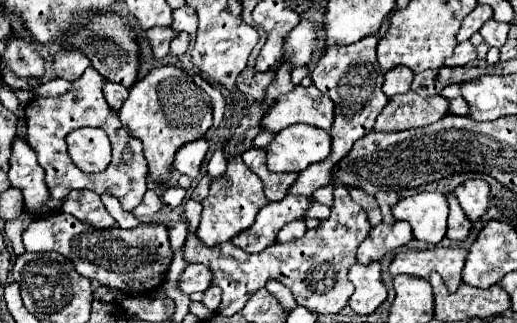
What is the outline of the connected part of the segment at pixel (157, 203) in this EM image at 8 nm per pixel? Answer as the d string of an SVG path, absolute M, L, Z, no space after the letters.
M148 189L146 195L144 195L144 199L142 199L142 203L132 213L136 217L150 217L150 215L158 213L160 209L162 209L162 199L152 189Z

